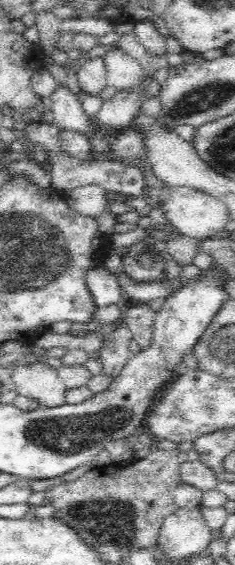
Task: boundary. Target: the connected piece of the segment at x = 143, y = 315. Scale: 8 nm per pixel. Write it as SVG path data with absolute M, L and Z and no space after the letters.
M125 303L122 325L130 331L140 349L150 345L153 338L153 323L156 312L148 304Z

